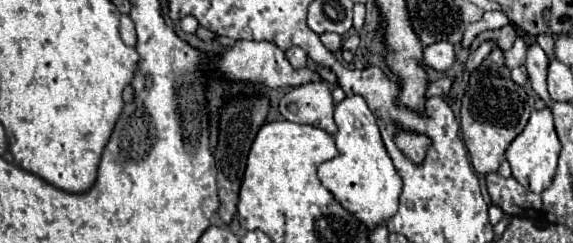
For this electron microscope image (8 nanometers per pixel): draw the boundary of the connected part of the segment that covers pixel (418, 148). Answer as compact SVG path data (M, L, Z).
M397 131L395 143L413 163L421 163L427 155L427 149L431 147L431 139L427 135L419 135L413 131Z

